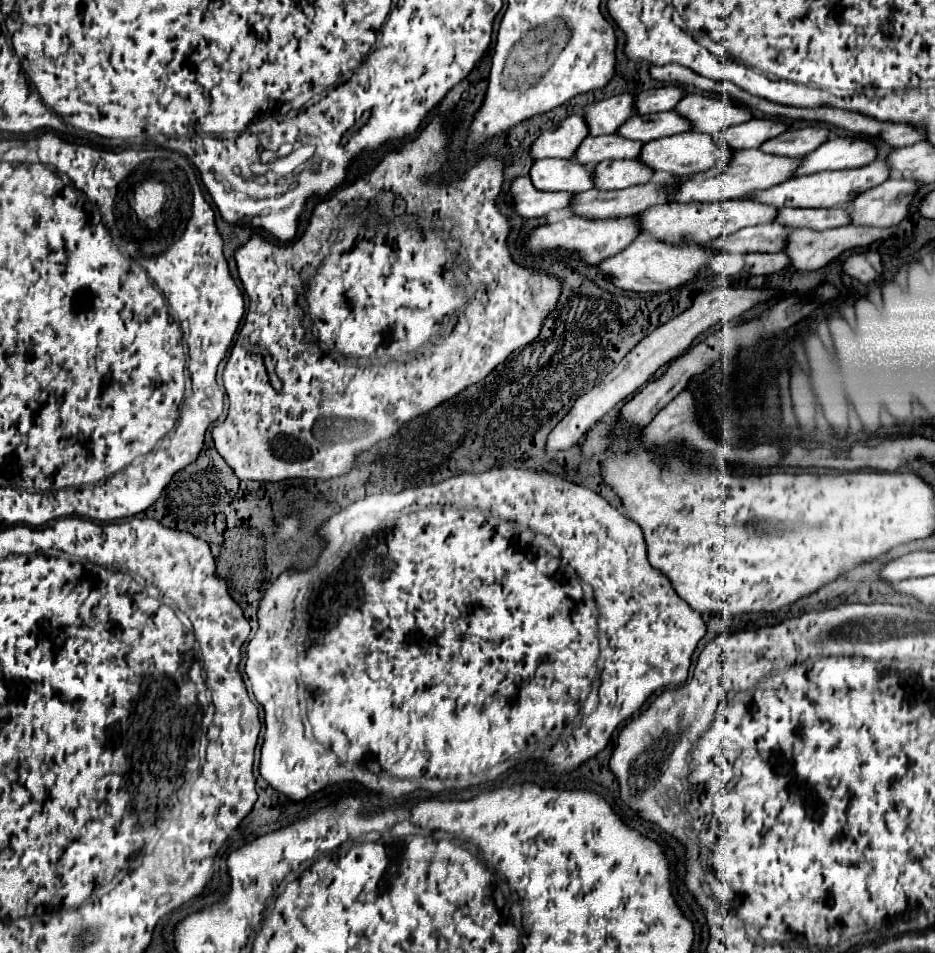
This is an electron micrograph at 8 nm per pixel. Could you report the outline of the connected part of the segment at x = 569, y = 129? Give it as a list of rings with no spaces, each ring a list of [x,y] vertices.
[[[567,116],[553,130],[541,132],[541,136],[531,144],[531,158],[573,158],[573,152],[587,136],[587,126],[581,116]]]

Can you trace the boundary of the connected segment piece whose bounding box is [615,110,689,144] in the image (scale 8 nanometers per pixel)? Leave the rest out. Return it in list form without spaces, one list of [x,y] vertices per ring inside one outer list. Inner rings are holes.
[[[671,110],[671,112],[657,112],[647,116],[633,116],[615,134],[629,140],[639,140],[645,144],[663,136],[681,134],[687,130],[689,130],[689,122]]]

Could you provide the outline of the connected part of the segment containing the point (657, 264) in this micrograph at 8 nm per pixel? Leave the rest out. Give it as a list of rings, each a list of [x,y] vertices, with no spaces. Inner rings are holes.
[[[635,238],[625,250],[617,252],[615,256],[601,260],[595,264],[599,274],[613,282],[621,290],[631,292],[665,292],[671,288],[677,288],[691,280],[695,272],[707,262],[707,258],[713,256],[713,252],[703,250],[699,244],[687,244],[687,246],[669,246],[657,240],[649,238]]]

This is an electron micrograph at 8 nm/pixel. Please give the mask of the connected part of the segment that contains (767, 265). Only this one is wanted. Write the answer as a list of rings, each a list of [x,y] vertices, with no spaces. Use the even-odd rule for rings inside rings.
[[[783,252],[777,254],[745,254],[743,270],[753,276],[769,276],[783,270],[789,264],[789,258]]]

